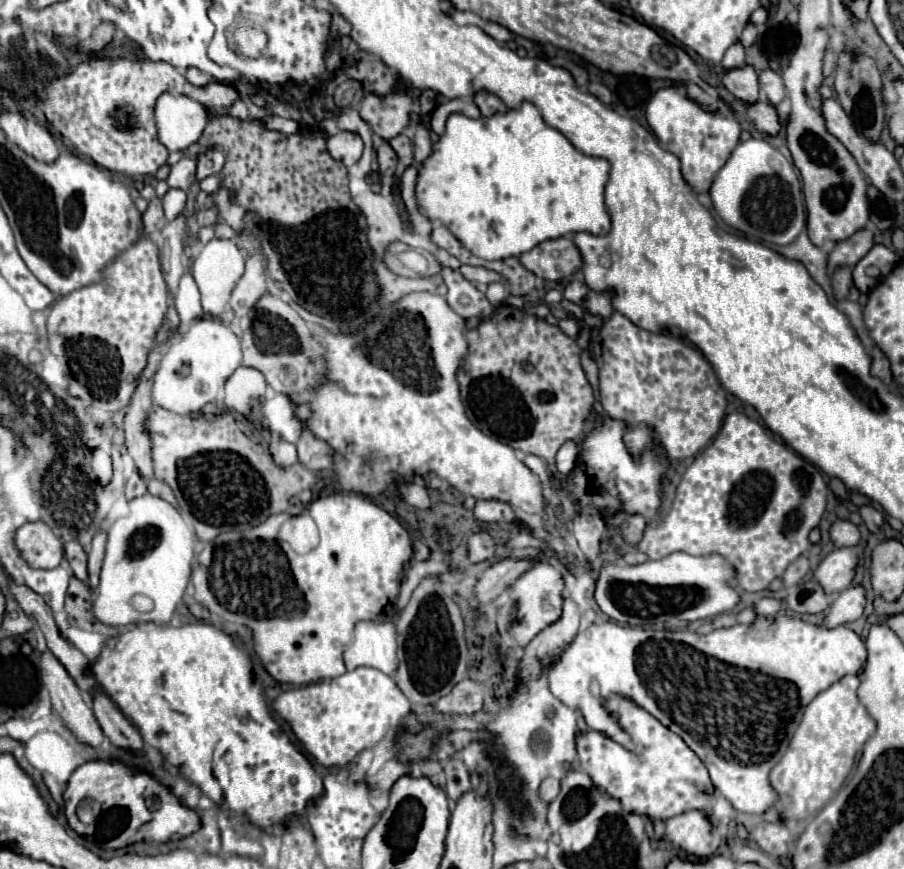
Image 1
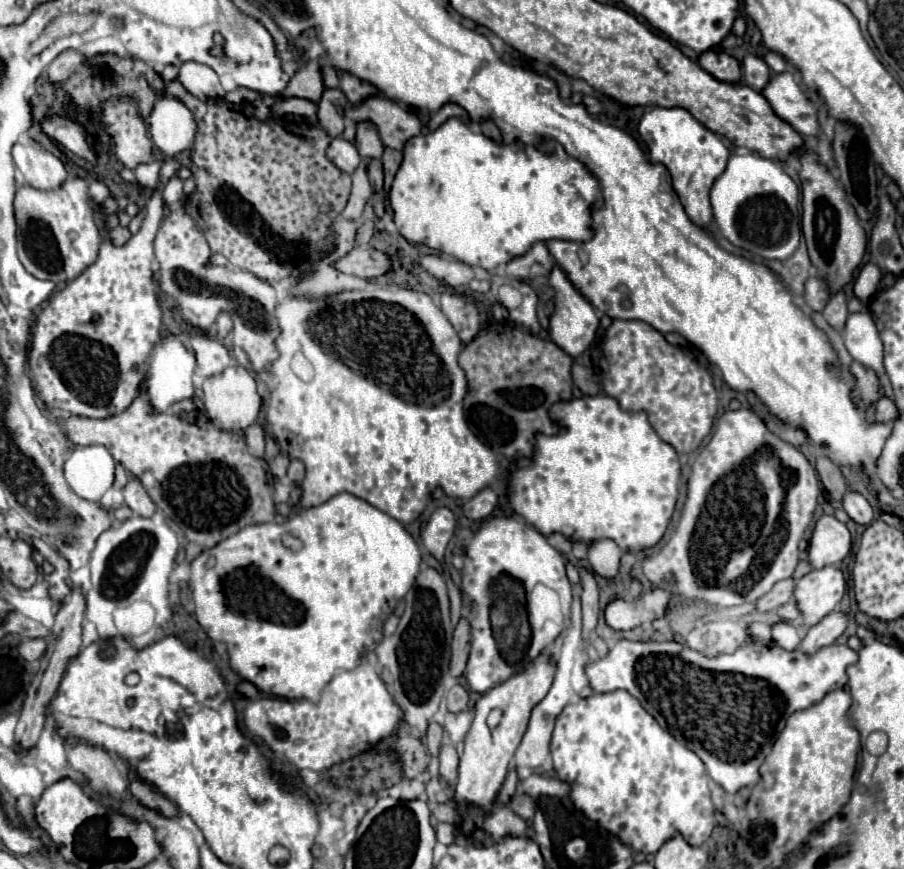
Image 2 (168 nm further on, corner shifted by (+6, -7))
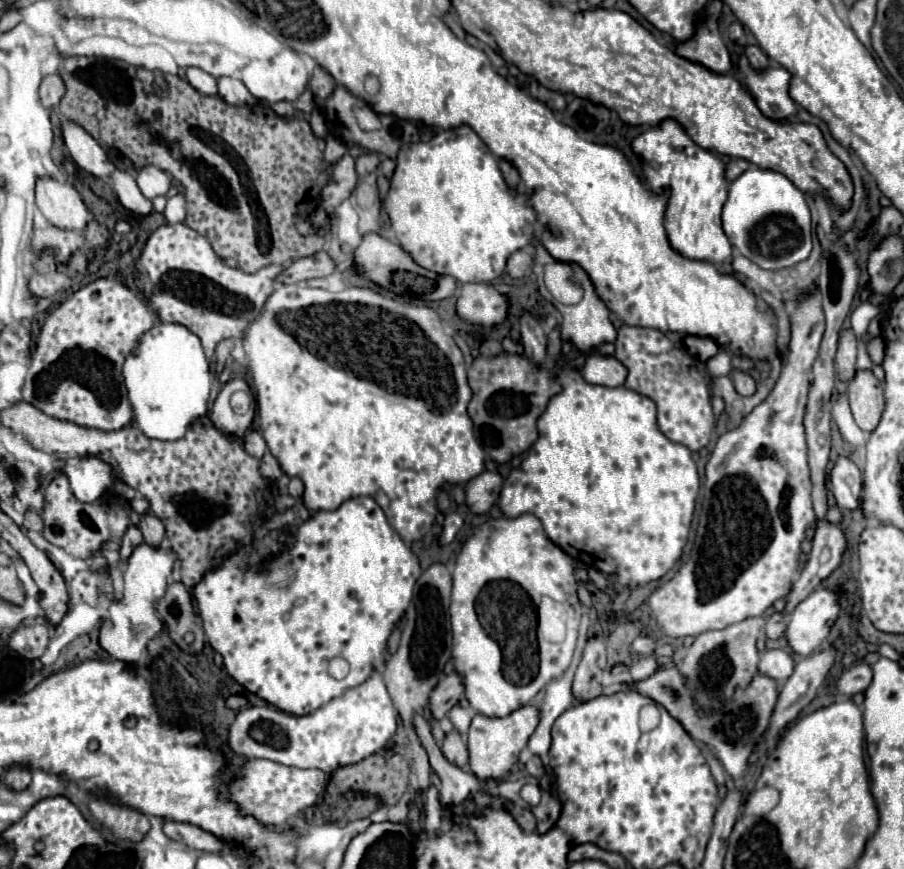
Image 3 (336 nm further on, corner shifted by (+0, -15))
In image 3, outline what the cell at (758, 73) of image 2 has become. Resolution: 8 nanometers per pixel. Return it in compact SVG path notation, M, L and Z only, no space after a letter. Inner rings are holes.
M747 46L745 48L745 56L749 58L751 66L757 68L757 70L763 70L763 68L769 66L769 58L765 56L765 52L759 46Z

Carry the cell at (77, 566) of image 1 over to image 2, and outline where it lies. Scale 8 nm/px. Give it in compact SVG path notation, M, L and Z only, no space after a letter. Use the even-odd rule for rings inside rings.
M25 538L25 540L29 540L33 544L35 562L39 562L39 566L47 572L45 580L49 582L51 598L61 602L73 588L73 582L71 582L71 576L69 576L71 568L67 564L67 560L63 556L59 556L59 552L43 540L33 540L33 538Z

